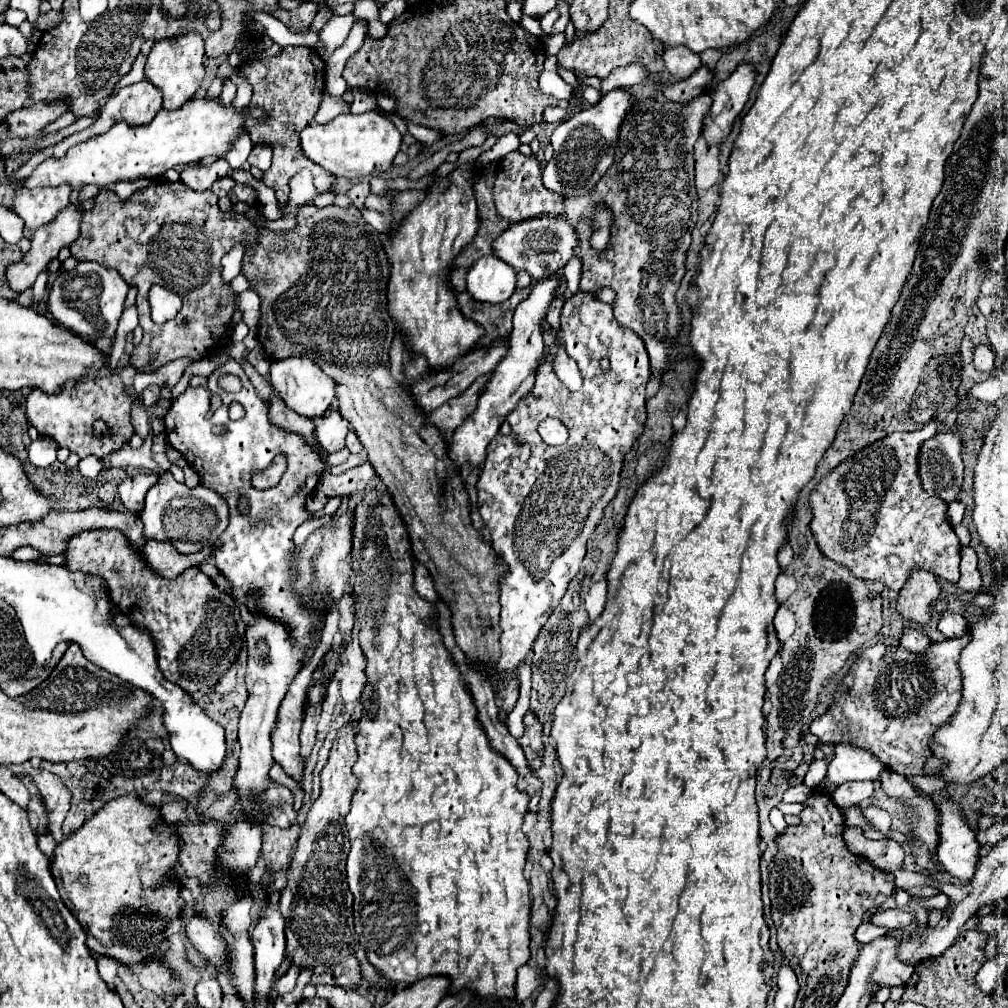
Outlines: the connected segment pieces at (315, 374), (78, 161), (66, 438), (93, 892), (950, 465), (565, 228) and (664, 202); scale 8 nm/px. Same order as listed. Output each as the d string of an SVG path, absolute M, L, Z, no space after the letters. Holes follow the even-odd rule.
M284 358L280 362L272 362L270 384L280 392L280 398L286 402L288 408L308 418L322 416L336 396L336 382L326 376L322 368L310 358Z
M208 98L188 100L178 110L164 110L162 108L156 114L156 118L146 126L130 126L126 122L116 122L108 132L72 146L62 158L54 158L54 156L46 158L42 164L38 164L34 168L34 172L28 178L18 180L16 188L30 188L32 190L32 188L44 188L44 186L62 186L62 184L68 184L72 190L80 190L88 184L94 184L98 188L106 188L106 186L110 188L116 182L134 182L138 178L156 178L156 176L162 176L168 168L188 166L188 164L194 164L210 154L224 158L228 152L230 140L242 128L244 128L244 114L234 112L230 104L222 106L218 100L208 100Z
M106 374L102 378L72 382L72 386L64 386L58 396L50 396L34 388L26 398L26 418L40 432L40 436L54 438L58 446L70 448L70 452L76 452L80 458L86 458L90 454L104 458L110 452L122 448L134 434L130 426L130 406L132 398L126 394L126 384L122 382L122 378L118 374ZM96 420L104 420L112 428L109 437L94 435L93 424Z
M138 794L114 798L104 804L90 820L86 820L74 834L60 842L54 850L56 858L50 864L52 876L58 884L58 892L70 912L76 916L80 926L86 930L86 946L102 956L116 958L124 966L140 964L146 954L154 954L156 948L166 940L164 930L174 918L180 918L182 898L180 886L170 880L170 872L178 866L178 834L168 824L158 806L142 802Z
M944 430L926 440L918 454L918 476L922 488L946 502L956 500L962 486L962 434Z
M532 218L532 222L520 222L504 230L504 234L494 242L494 254L514 270L526 270L536 280L564 266L572 258L576 246L578 240L570 222L562 218Z
M710 94L694 98L688 106L680 106L674 102L662 104L658 100L638 100L628 118L624 120L624 126L620 128L614 164L596 184L590 206L580 216L578 224L574 225L579 238L578 257L582 260L580 288L594 292L608 286L616 292L614 316L622 326L638 332L644 338L654 374L660 374L666 368L668 348L680 324L680 314L674 296L686 272L684 262L690 246L690 230L698 218L698 196L694 186L694 142L702 132L702 124L710 106L712 106ZM598 202L604 202L614 212L616 218L616 224L612 228L612 246L601 253L592 250L588 242L592 234L590 228L592 210Z

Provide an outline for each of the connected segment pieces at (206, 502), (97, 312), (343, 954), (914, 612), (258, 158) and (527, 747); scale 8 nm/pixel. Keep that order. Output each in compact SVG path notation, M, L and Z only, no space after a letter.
M168 470L148 490L140 518L144 522L146 538L164 540L170 542L182 554L194 554L206 546L212 546L220 538L224 526L228 526L228 506L224 506L224 500L218 498L212 490L198 492L190 490L186 484L176 482L172 472Z
M78 262L78 266L70 272L58 270L50 286L46 308L60 324L64 324L72 332L90 338L100 338L100 336L114 338L120 314L124 310L126 294L128 294L128 284L120 274L116 274L114 268L104 268L96 262Z
M349 723L338 730L330 750L330 758L320 772L322 794L308 810L290 862L288 884L280 894L280 912L286 920L286 950L288 954L292 954L294 964L300 964L302 968L314 968L312 984L358 986L362 980L356 960L358 934L354 932L352 920L352 894L344 878L346 856L350 852L344 818L350 810L350 800L358 788L358 778L352 774L352 766L358 758L355 731L352 728L353 725Z
M916 568L912 570L906 586L900 590L898 610L910 622L924 626L930 620L930 606L938 598L938 594L940 594L938 578L930 570Z
M254 144L248 156L248 162L260 170L268 170L272 160L272 146L270 144Z
M530 710L526 716L524 716L524 724L526 724L526 732L524 736L518 740L528 762L530 762L530 768L532 772L536 772L536 768L542 764L542 758L544 758L544 742L542 742L542 726L538 722L538 716Z

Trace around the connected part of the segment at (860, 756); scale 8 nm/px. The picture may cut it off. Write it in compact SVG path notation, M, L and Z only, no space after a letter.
M836 746L836 756L828 764L828 774L826 778L832 784L842 784L848 780L880 780L880 770L884 766L876 760L876 756L854 748L854 746Z

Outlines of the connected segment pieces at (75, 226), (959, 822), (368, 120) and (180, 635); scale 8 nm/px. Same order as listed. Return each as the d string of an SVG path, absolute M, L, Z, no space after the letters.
M70 204L68 210L64 210L64 214L60 214L60 218L56 218L56 222L52 226L42 226L40 230L34 232L32 236L32 246L28 252L22 254L22 260L18 262L12 262L8 268L6 268L6 280L8 280L8 286L14 290L14 292L24 292L28 288L32 288L36 276L46 270L46 264L58 256L58 250L64 248L64 246L70 246L78 234L80 234L80 206L78 204Z
M944 802L940 812L940 844L936 850L936 858L948 874L952 874L962 884L968 884L974 878L980 860L980 842L964 822L960 806Z
M370 110L364 114L340 114L328 124L310 122L300 132L300 146L312 162L322 166L330 174L344 178L360 178L390 168L396 152L400 150L400 138L402 136L392 124L392 120Z
M84 530L68 538L62 556L70 572L104 578L112 604L132 626L152 634L164 678L182 686L188 694L214 688L220 676L238 660L248 626L234 598L202 570L186 568L176 578L164 578L150 568L120 530Z

